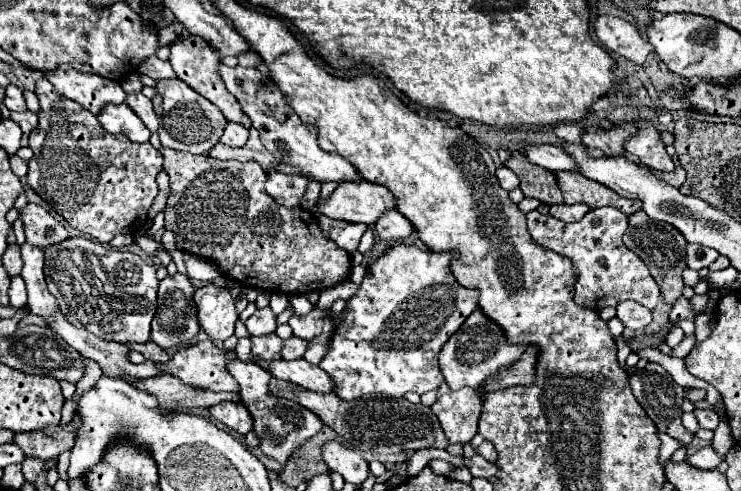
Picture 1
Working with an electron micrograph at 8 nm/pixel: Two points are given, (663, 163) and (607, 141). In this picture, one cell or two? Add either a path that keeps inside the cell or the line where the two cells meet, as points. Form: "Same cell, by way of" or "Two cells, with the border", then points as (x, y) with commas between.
Two cells, with the border (627, 153), (627, 151), (624, 148), (624, 145), (628, 143), (628, 139), (630, 137), (636, 136), (636, 134), (638, 134), (638, 127), (636, 124)

